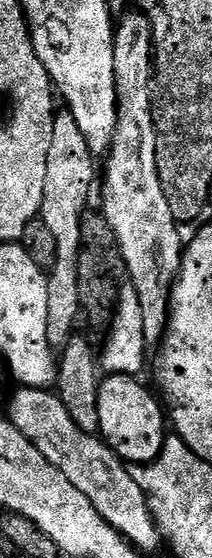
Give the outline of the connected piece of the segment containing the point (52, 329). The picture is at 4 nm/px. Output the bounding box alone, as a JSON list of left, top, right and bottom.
[39,110,97,350]

